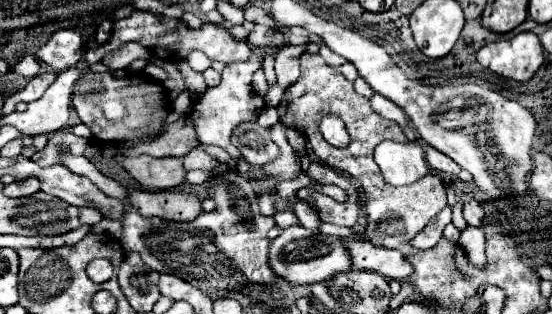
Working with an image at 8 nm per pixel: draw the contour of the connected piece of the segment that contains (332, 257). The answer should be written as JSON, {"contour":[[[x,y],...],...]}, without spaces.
{"contour":[[[292,225],[284,227],[280,235],[270,241],[268,265],[276,275],[284,277],[284,281],[288,281],[290,285],[314,285],[330,279],[336,273],[350,271],[352,261],[338,237],[320,235],[318,231],[310,231],[302,225]]]}

